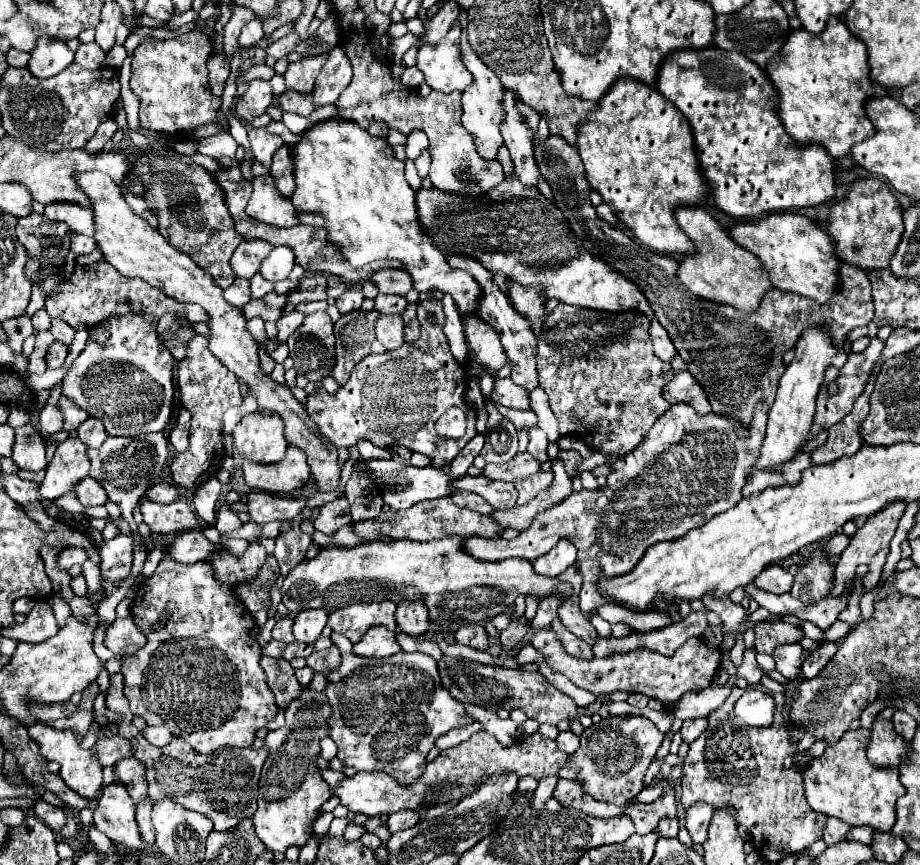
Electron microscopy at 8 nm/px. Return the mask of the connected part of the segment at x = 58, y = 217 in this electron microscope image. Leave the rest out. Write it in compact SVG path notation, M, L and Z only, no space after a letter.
M46 205L44 215L52 221L64 221L72 231L92 237L94 235L94 221L92 209L82 205Z

